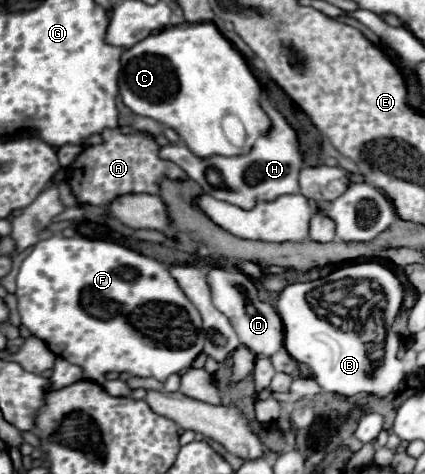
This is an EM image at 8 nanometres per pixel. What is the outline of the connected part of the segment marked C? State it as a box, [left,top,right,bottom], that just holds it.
[119,22,271,158]

